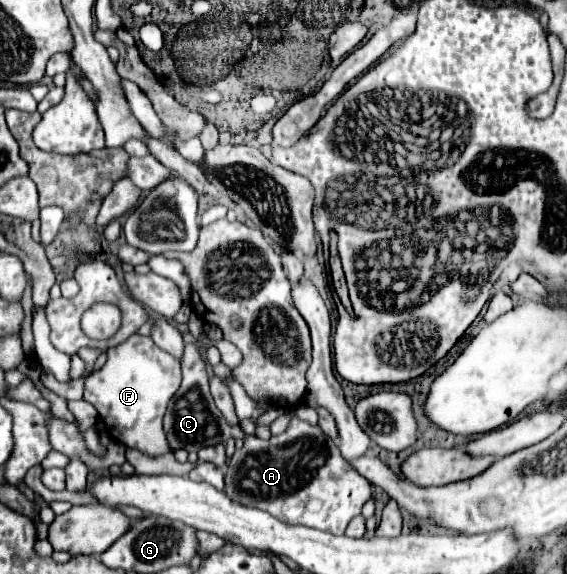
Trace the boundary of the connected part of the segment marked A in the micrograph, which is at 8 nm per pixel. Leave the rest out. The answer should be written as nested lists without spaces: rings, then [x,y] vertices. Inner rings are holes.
[[[293,409],[289,411],[291,425],[285,433],[259,439],[255,435],[245,433],[245,445],[241,451],[235,451],[231,461],[227,463],[225,473],[225,495],[231,497],[231,501],[237,501],[245,507],[255,507],[271,513],[279,521],[293,523],[293,525],[305,525],[319,531],[327,531],[333,535],[343,535],[349,521],[361,513],[363,503],[373,495],[373,485],[361,477],[353,465],[341,457],[341,451],[333,443],[331,437],[327,437],[319,427],[313,427],[301,419],[295,417]]]

